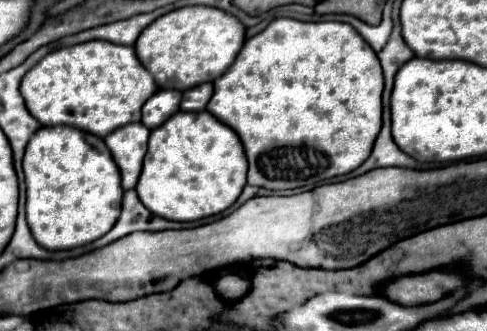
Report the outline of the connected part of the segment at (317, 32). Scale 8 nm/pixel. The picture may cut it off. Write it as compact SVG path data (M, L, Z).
M279 17L279 19L271 21L265 31L261 31L255 37L245 41L235 63L213 85L215 85L215 93L207 103L207 111L211 115L215 115L217 119L221 119L225 125L233 127L233 131L239 135L241 143L245 147L247 161L249 161L247 183L255 185L255 187L265 187L265 189L273 189L273 191L297 189L297 187L315 187L317 183L327 181L331 177L351 173L369 157L373 143L375 143L375 139L381 131L381 93L383 93L381 63L377 59L377 53L369 47L369 43L365 43L365 39L361 39L361 35L357 35L357 31L347 23L339 23L339 21L303 23L303 21L297 21L297 19Z

